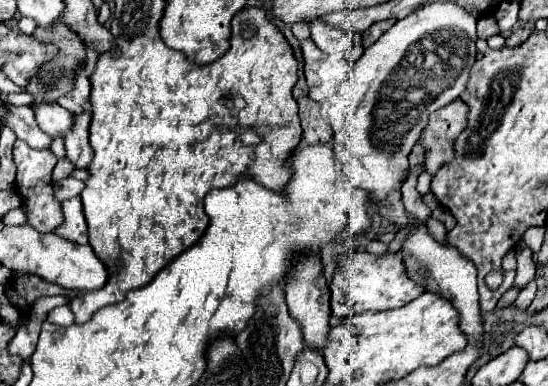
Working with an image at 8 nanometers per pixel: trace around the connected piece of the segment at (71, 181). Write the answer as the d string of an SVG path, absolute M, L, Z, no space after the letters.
M69 176L54 184L54 194L58 201L63 202L64 200L79 196L84 186L84 181Z

